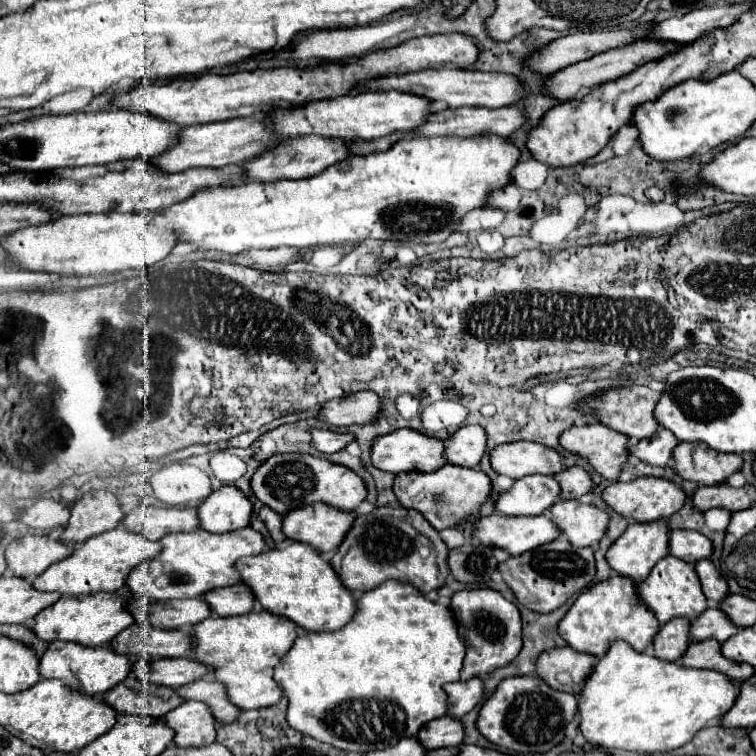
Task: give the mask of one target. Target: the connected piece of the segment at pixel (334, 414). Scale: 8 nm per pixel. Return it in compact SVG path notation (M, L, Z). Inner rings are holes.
M359 391L347 397L331 399L323 403L319 409L319 419L335 425L335 427L345 427L345 425L363 425L373 421L379 415L379 397L371 391Z

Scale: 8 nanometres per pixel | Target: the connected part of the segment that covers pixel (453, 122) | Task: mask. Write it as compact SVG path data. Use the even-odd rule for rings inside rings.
M517 105L511 107L499 107L499 109L485 109L485 107L459 107L459 109L445 109L439 113L431 113L425 123L417 127L417 131L411 131L411 137L485 137L485 135L499 135L509 137L515 129L523 123L523 111Z

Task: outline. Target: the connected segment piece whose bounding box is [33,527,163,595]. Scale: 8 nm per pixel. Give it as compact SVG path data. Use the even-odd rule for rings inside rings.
M117 527L113 531L101 533L91 537L83 545L75 549L69 559L53 563L39 579L33 581L33 587L39 591L59 591L61 595L87 595L97 591L119 591L125 583L129 573L143 561L155 559L161 553L159 541L149 541L139 533L127 531L125 527Z

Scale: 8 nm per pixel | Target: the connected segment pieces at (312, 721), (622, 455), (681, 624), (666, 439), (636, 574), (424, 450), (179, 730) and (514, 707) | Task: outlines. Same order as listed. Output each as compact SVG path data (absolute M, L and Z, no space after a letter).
M391 579L375 591L363 593L357 601L357 615L341 631L301 631L275 669L275 679L289 697L287 723L291 727L343 751L369 753L391 747L403 737L415 737L423 723L447 713L443 685L459 681L465 651L451 607L427 599L411 583Z
M591 423L585 427L571 427L561 435L559 441L567 451L589 459L589 463L595 467L595 471L601 473L609 481L617 481L623 465L629 461L629 437L619 431L613 431L611 427L607 427L603 423Z
M675 617L669 623L665 623L655 641L655 657L659 659L667 659L667 661L677 661L689 647L691 639L689 639L689 631L691 631L691 621L685 617Z
M661 427L653 437L633 441L631 443L631 455L659 467L671 467L673 465L673 449L679 445L679 439L671 435L669 429Z
M665 519L653 521L653 523L631 523L627 531L607 551L605 555L607 563L615 573L631 577L635 583L643 583L649 571L657 565L657 561L669 555L669 535L671 535L671 529Z
M397 429L383 437L377 437L373 441L371 457L373 457L375 467L379 467L381 471L395 473L395 475L403 471L435 471L447 463L445 441L441 441L439 437L431 437L421 431L415 431L415 429Z
M185 701L165 719L175 727L175 743L181 747L211 745L217 739L217 721L203 701Z
M539 675L509 677L499 683L495 693L483 703L477 729L495 745L511 749L519 755L545 753L565 739L565 727L577 713L577 699L571 693L549 687Z

